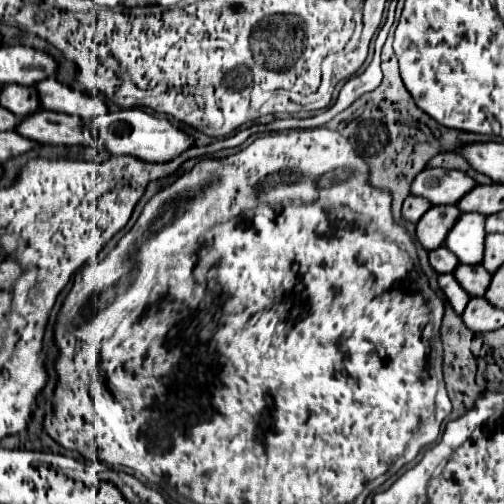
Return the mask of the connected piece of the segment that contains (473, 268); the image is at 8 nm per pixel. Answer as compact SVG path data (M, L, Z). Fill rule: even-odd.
M459 265L453 275L471 297L483 297L493 277L483 265Z

